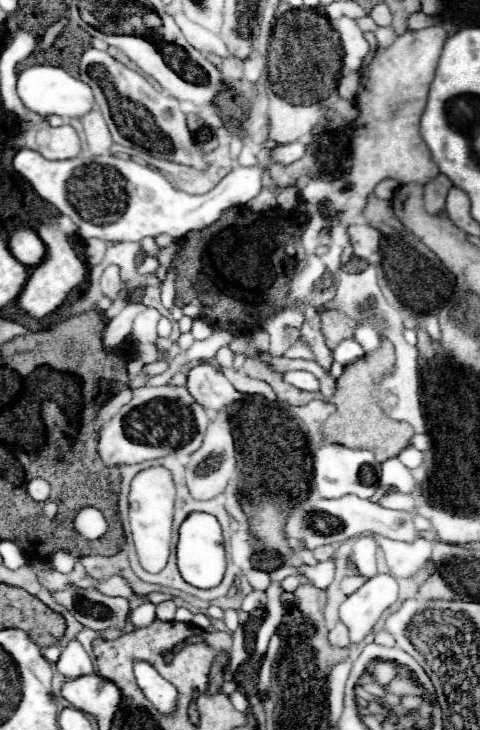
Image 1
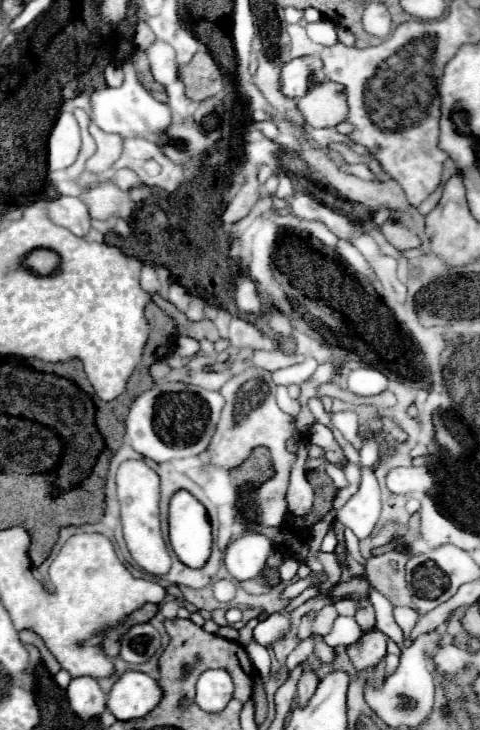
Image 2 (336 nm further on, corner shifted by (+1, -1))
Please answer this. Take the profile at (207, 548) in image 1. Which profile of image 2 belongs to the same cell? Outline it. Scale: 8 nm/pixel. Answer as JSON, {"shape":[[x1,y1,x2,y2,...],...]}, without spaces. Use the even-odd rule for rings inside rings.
{"shape":[[177,490,169,500,169,542,177,558,189,568,201,568,211,554,211,526,205,506,187,490]]}

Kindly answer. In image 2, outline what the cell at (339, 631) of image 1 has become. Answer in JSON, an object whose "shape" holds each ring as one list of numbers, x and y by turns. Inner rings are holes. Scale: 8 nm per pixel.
{"shape":[[303,664,303,678,299,680,299,686,297,686,297,706,299,708,305,708,309,698,313,696,317,688,317,676,315,676,315,670,311,668,311,664]]}

